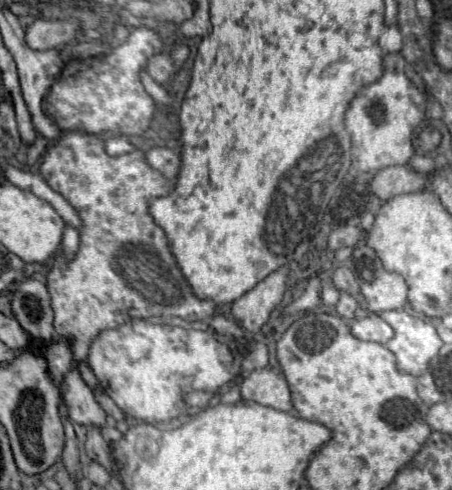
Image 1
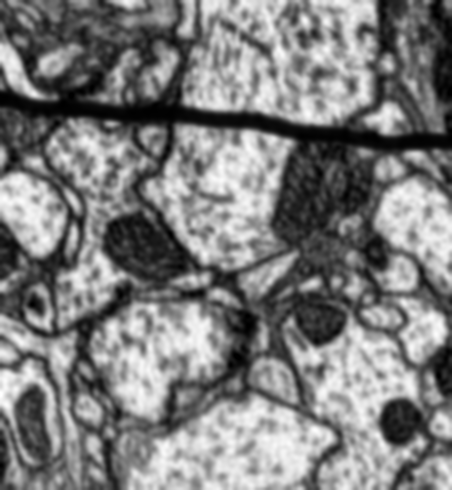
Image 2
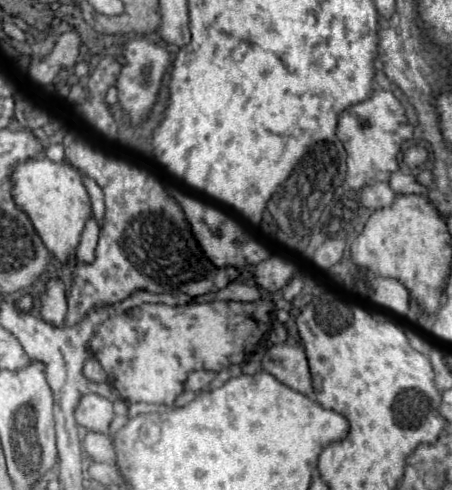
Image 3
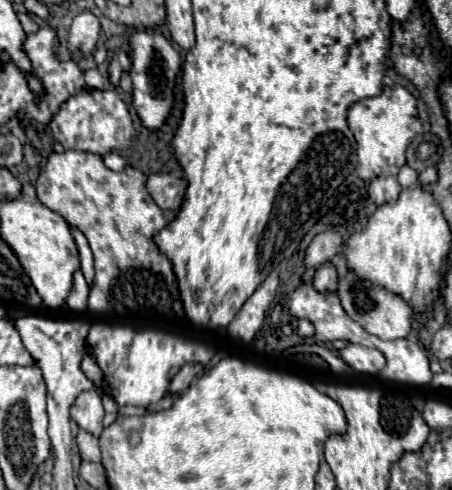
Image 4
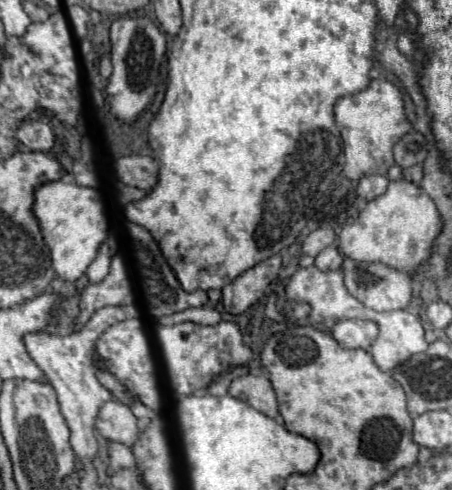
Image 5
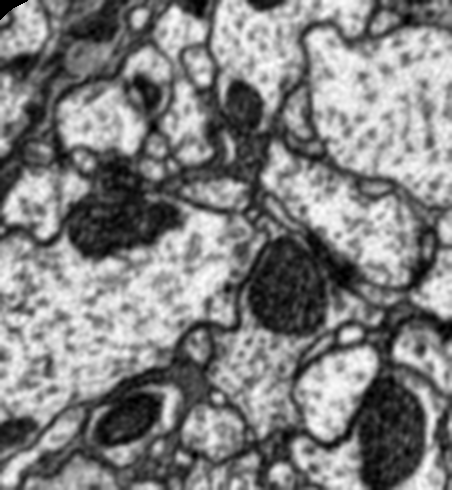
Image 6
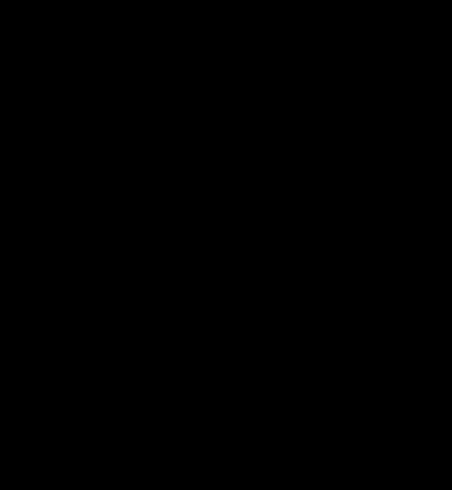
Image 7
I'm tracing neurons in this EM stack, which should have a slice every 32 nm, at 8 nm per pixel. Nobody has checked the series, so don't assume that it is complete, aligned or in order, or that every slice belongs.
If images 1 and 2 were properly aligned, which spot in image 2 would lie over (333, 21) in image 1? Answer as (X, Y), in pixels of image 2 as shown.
(315, 26)

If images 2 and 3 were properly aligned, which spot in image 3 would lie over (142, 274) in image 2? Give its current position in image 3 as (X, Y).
(158, 279)

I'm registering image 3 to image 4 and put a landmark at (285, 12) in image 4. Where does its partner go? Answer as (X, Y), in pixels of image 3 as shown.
(284, 7)

